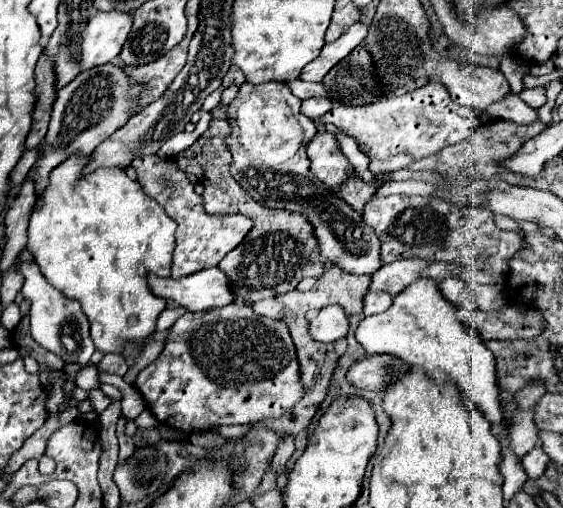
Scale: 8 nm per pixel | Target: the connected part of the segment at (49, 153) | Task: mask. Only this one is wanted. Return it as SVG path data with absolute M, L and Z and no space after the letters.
M107 63L89 71L81 71L71 83L67 83L63 89L57 91L57 101L53 105L53 113L51 113L51 123L49 123L49 131L45 135L45 147L43 147L43 155L35 161L35 165L31 167L31 171L27 173L27 177L33 181L35 179L35 187L37 187L37 197L39 193L49 185L49 175L51 171L61 165L63 161L67 161L73 155L81 155L81 157L89 157L95 147L99 143L103 143L111 133L115 133L123 123L129 121L129 101L137 101L141 93L141 85L133 83L119 65L115 63Z

